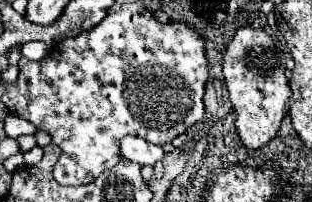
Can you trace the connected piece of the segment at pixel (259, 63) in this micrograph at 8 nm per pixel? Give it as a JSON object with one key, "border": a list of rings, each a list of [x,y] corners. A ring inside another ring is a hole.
{"border":[[[243,26],[235,32],[223,58],[223,76],[229,90],[229,100],[237,114],[237,134],[241,142],[255,150],[275,138],[281,118],[287,112],[291,88],[285,78],[285,52],[275,48],[275,42],[263,30]]]}

